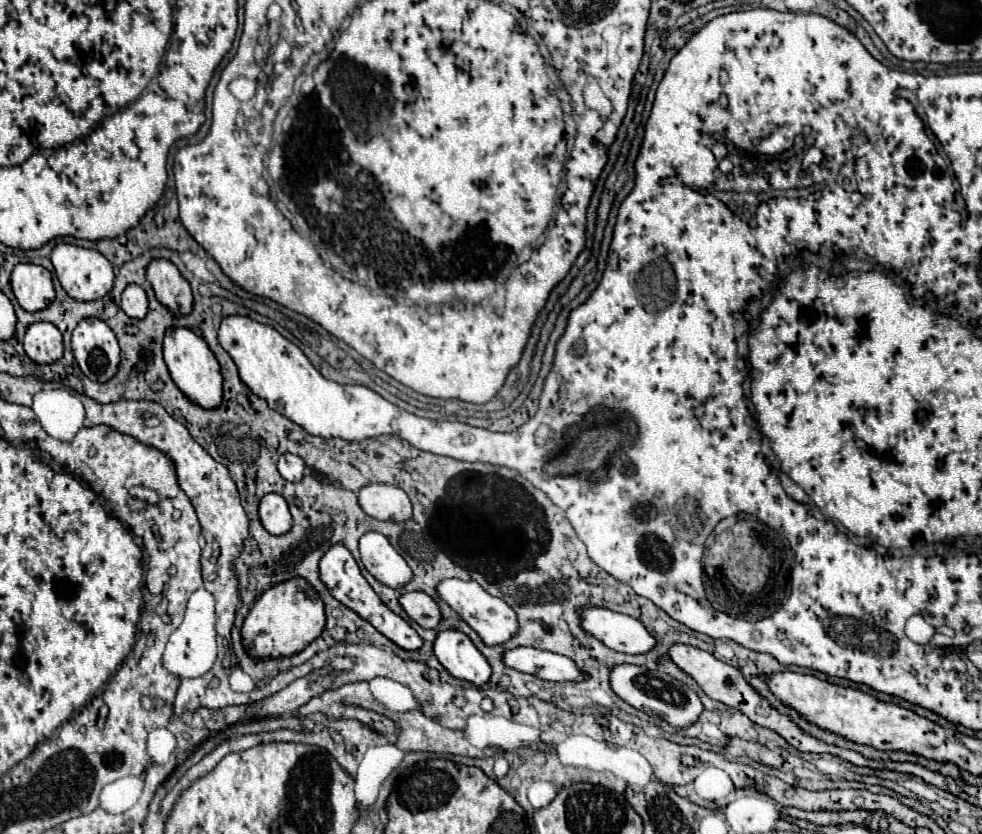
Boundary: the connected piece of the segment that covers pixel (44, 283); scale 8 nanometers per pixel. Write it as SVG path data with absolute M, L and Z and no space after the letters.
M17 264L11 274L11 288L19 306L27 312L45 310L55 300L49 270L35 264Z

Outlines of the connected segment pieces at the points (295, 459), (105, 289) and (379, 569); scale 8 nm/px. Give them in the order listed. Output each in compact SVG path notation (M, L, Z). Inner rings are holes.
M283 454L279 458L277 470L279 470L281 478L285 478L287 482L299 482L305 472L305 462L295 454Z
M59 244L59 246L55 246L55 250L51 254L51 262L55 266L55 272L57 272L57 278L63 286L63 290L75 300L81 300L81 302L99 300L105 294L109 294L113 288L113 278L115 278L113 266L97 250L79 248L73 244Z
M367 532L359 538L361 562L375 580L389 588L399 588L413 578L405 558L395 552L389 540L379 532Z

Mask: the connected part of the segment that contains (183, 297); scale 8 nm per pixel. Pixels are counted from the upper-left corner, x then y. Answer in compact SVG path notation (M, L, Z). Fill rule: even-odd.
M153 260L147 268L147 278L153 284L155 296L173 316L189 316L193 310L193 296L189 282L181 276L169 260Z

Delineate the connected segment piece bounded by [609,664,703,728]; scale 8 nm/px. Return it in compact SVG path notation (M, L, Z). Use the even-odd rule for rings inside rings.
M619 664L619 666L611 668L609 682L611 682L613 692L623 702L631 704L637 710L647 712L649 716L659 716L677 728L691 726L697 720L697 716L703 712L703 706L701 706L697 694L665 672L653 672L649 668L641 668L641 666L633 666L633 664Z

